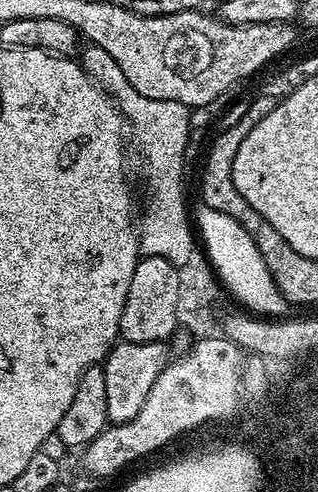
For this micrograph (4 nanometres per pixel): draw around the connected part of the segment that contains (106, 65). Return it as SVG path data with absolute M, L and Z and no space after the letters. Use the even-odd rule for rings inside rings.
M86 45L80 51L79 61L89 77L116 102L127 123L128 133L129 130L133 133L131 150L137 153L141 178L149 189L149 207L139 218L140 253L165 257L179 267L186 263L195 247L195 226L190 211L185 211L185 194L181 191L181 169L185 166L185 149L189 146L191 134L190 107L175 100L151 100L151 96L139 96L139 92L127 84L127 76L123 76L117 61L103 48Z

